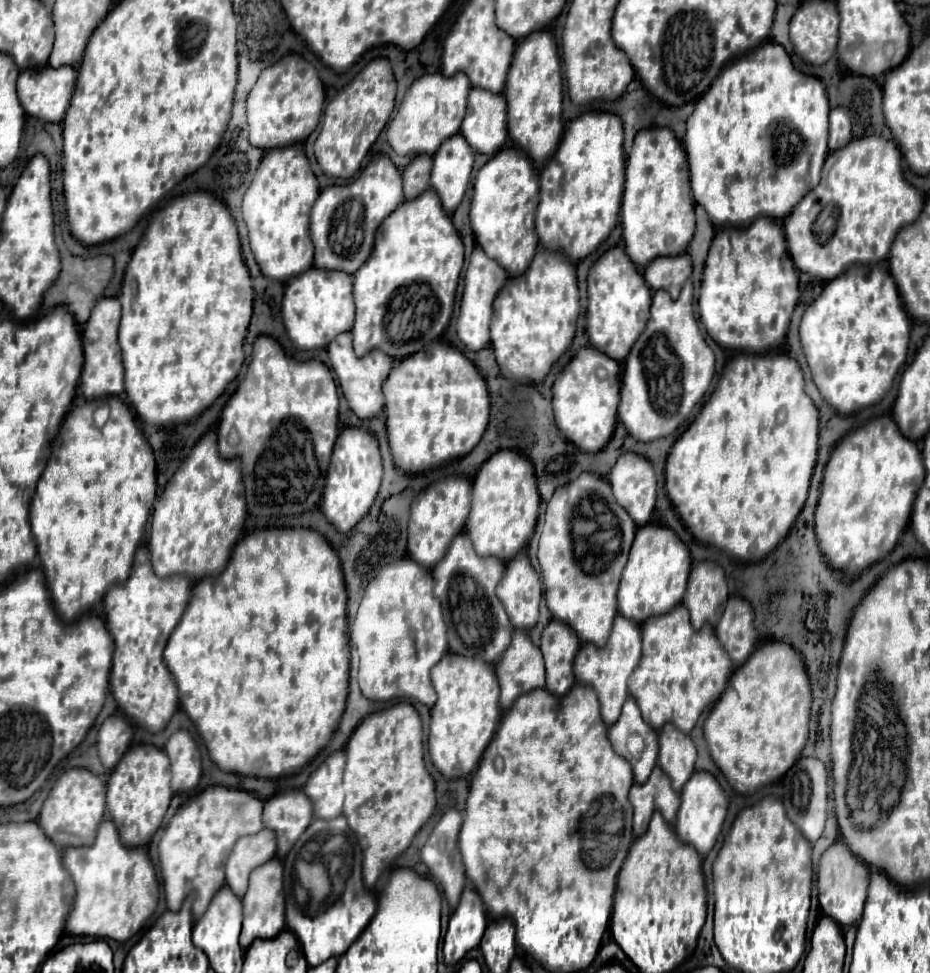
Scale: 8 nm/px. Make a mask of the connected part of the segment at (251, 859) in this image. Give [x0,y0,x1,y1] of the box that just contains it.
[226,829,276,899]

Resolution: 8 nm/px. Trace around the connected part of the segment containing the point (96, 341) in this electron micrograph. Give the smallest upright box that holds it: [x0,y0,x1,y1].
[80,297,124,401]

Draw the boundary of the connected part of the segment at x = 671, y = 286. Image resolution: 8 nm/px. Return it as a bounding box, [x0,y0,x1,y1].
[644,253,692,299]

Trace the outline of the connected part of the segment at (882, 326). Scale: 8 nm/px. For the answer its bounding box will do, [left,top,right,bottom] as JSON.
[800,265,910,415]

